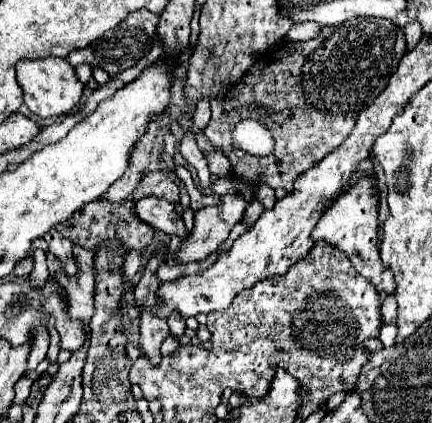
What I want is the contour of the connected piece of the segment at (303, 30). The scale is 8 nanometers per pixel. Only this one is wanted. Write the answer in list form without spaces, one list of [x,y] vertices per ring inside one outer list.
[[[312,21],[302,24],[293,24],[291,29],[283,39],[283,43],[285,44],[285,42],[306,41],[316,38],[320,35],[322,30],[322,27]]]

